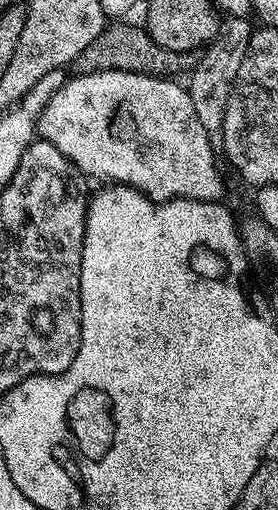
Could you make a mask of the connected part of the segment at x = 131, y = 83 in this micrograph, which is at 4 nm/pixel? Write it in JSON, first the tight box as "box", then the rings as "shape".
{"box":[36,69,224,201],"shape":[[[111,69],[110,71],[94,71],[93,73],[76,73],[69,76],[64,85],[59,86],[53,92],[52,97],[46,103],[42,115],[36,120],[36,131],[41,141],[54,143],[70,163],[74,163],[85,178],[100,181],[96,183],[115,183],[126,185],[129,189],[137,189],[140,193],[145,193],[152,201],[175,201],[178,197],[184,197],[187,201],[220,201],[224,193],[224,177],[220,174],[220,165],[216,162],[216,153],[212,150],[213,138],[203,129],[202,123],[198,121],[195,114],[194,104],[187,88],[176,79],[166,77],[149,77],[147,73],[127,73],[121,69]]]}

